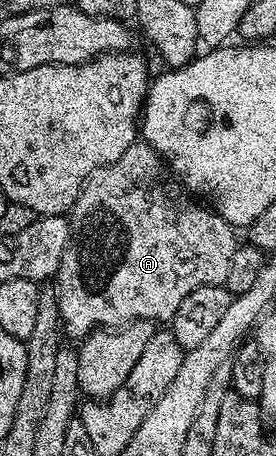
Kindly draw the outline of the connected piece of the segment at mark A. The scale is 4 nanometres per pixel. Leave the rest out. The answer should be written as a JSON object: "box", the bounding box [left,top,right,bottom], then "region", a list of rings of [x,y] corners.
{"box":[56,141,240,341],"region":[[[135,141],[124,153],[124,157],[112,161],[112,165],[104,165],[100,169],[96,169],[96,173],[89,175],[82,191],[78,194],[78,200],[74,202],[74,206],[68,212],[68,218],[70,221],[70,244],[64,253],[56,276],[56,284],[58,283],[56,294],[65,334],[69,338],[71,335],[75,341],[85,339],[91,331],[125,327],[127,323],[134,323],[138,319],[173,320],[176,309],[180,309],[180,301],[184,301],[184,297],[188,297],[188,293],[201,287],[216,287],[225,284],[228,277],[228,265],[232,265],[234,250],[240,246],[239,240],[234,240],[235,228],[231,227],[228,221],[224,221],[224,217],[220,217],[209,206],[191,198],[186,188],[174,178],[170,168],[162,162],[156,149],[152,149],[144,141]]]}

